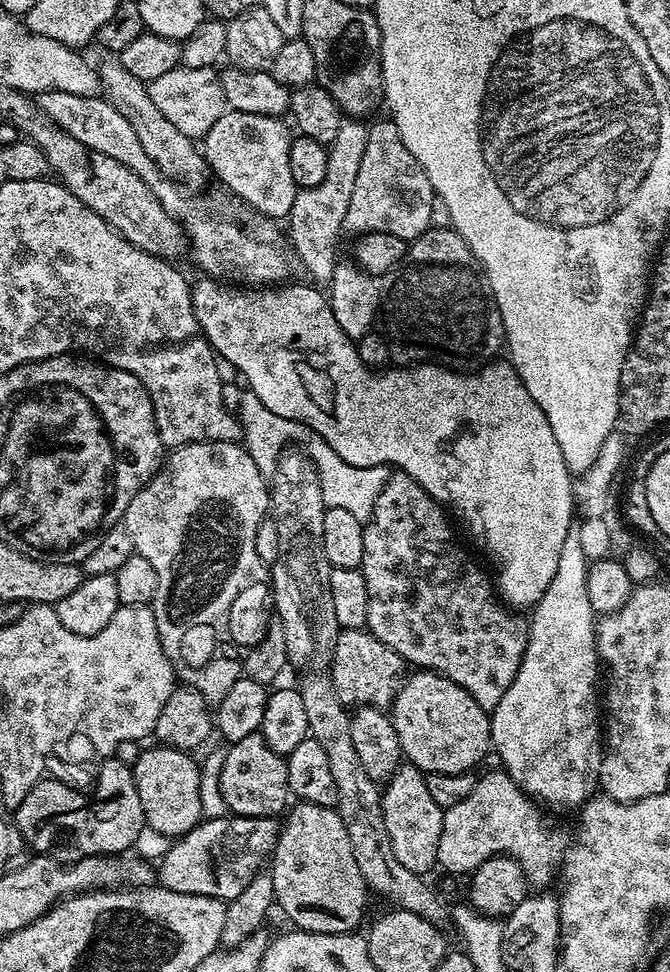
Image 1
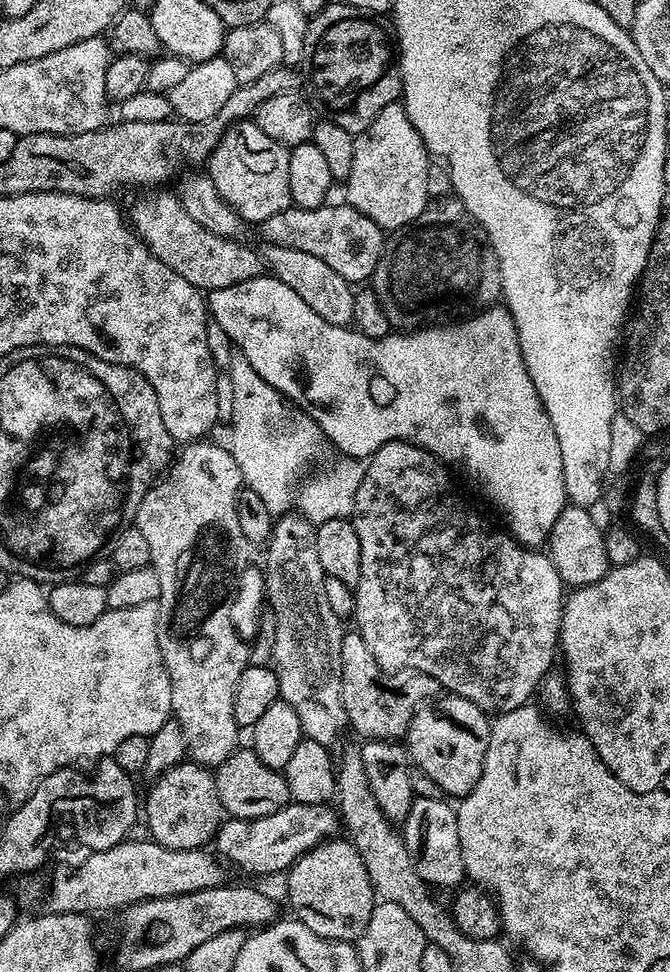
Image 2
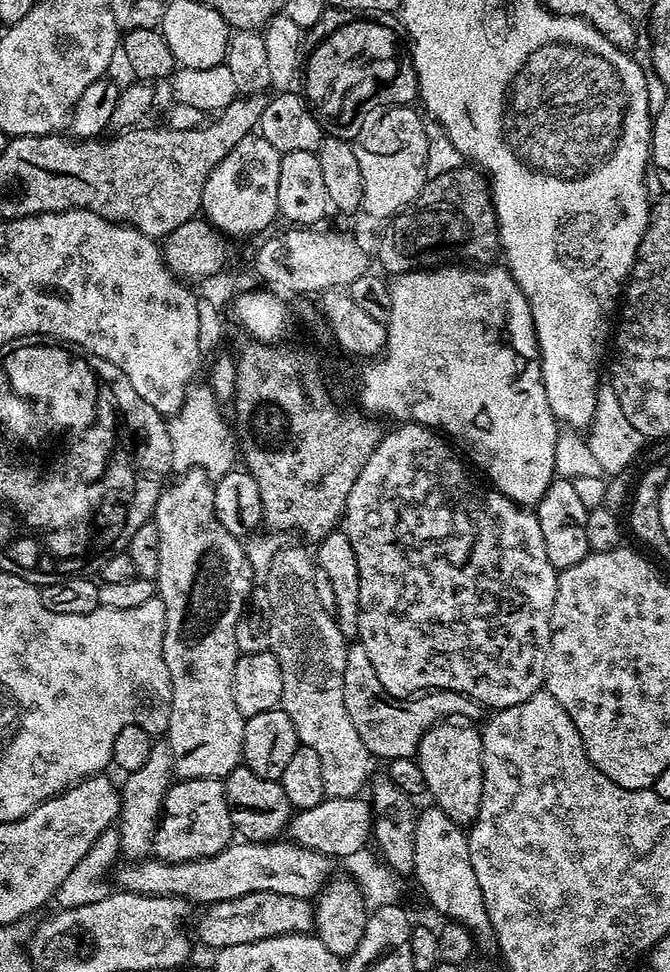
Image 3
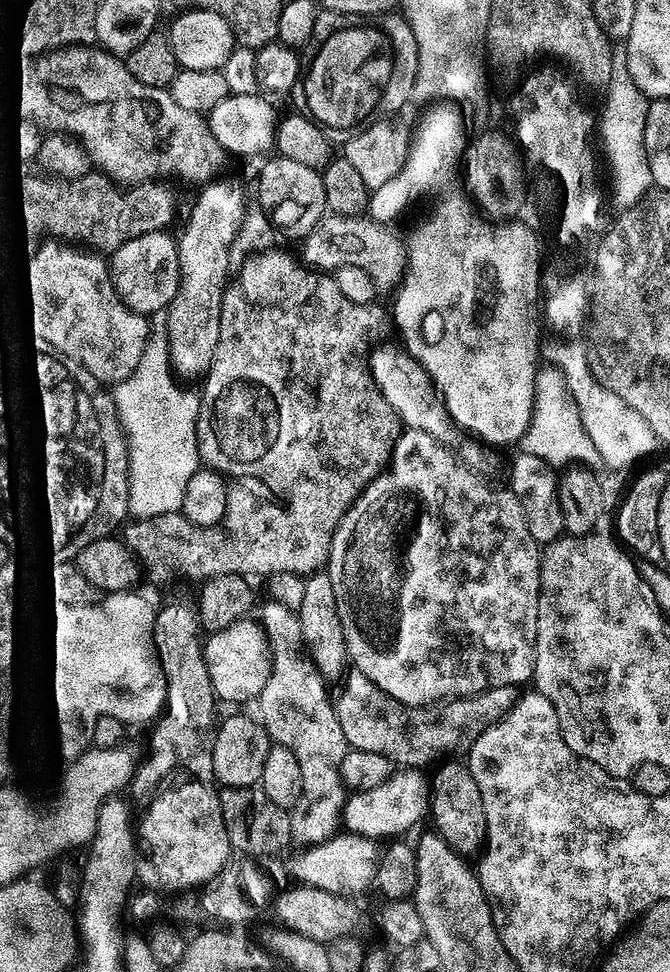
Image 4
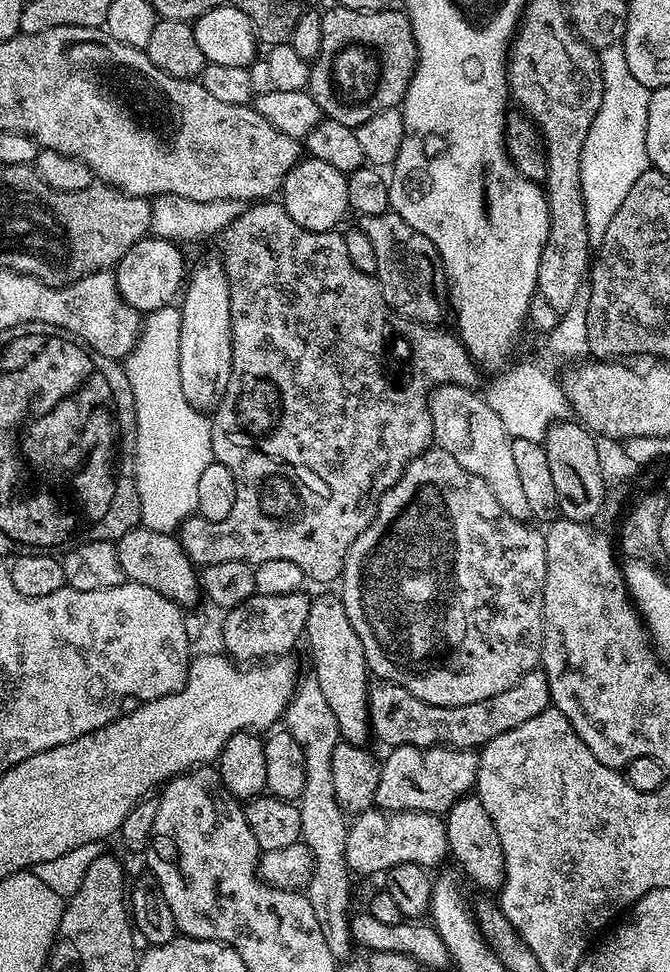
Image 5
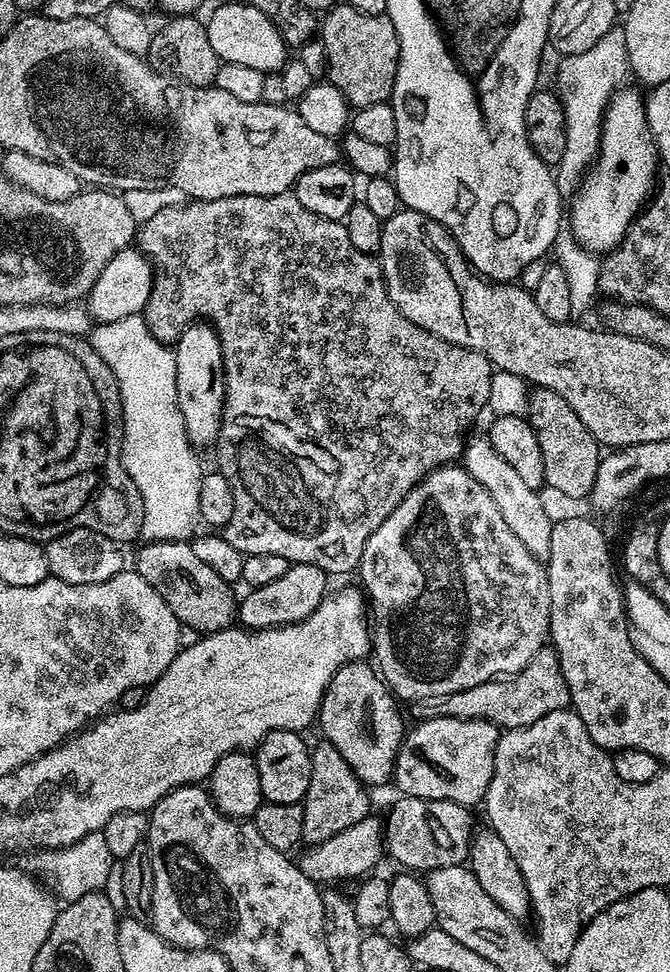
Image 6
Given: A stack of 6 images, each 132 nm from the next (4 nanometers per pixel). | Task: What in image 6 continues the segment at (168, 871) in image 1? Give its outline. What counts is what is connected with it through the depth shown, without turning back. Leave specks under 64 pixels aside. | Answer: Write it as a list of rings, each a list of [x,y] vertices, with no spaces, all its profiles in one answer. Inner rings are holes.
[[[433,715],[433,720],[424,720],[416,729],[405,735],[396,755],[394,785],[408,798],[449,800],[465,806],[479,805],[488,792],[490,778],[494,774],[494,754],[498,729],[489,720],[463,720],[453,716]]]

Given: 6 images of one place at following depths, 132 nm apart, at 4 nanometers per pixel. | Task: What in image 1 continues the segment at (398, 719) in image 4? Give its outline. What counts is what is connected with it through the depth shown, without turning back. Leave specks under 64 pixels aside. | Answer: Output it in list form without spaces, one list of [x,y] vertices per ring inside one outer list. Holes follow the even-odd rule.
[[[367,627],[341,628],[332,655],[330,679],[344,705],[388,710],[400,693],[400,685],[406,676],[404,668],[406,661],[394,650],[390,650],[386,642],[374,638]]]

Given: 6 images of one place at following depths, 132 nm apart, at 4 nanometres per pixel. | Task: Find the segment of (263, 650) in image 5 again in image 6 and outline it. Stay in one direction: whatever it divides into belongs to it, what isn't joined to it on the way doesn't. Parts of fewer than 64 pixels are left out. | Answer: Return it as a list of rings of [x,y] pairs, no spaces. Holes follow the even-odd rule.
[[[289,563],[286,574],[275,582],[266,582],[266,586],[245,591],[243,598],[238,604],[238,620],[245,629],[259,630],[261,628],[280,628],[283,624],[297,624],[302,622],[329,595],[329,573],[321,568],[308,564]]]

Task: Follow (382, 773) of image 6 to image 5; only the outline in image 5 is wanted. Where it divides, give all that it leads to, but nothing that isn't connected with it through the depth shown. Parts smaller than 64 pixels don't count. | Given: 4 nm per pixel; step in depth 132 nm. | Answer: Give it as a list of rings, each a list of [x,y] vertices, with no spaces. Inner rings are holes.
[[[339,595],[315,597],[306,618],[306,644],[312,651],[312,664],[316,667],[314,677],[320,684],[322,695],[334,714],[340,728],[340,740],[349,744],[367,745],[370,740],[368,723],[368,686],[370,669],[362,642],[346,618],[346,606]]]

